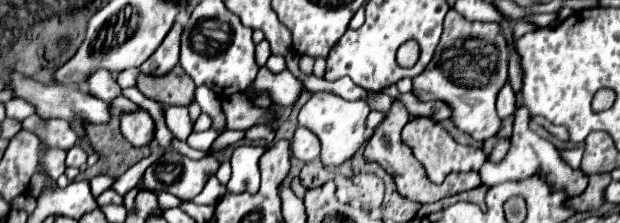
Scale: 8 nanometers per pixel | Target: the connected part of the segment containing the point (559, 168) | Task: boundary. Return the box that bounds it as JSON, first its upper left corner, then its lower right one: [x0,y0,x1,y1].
[479,108,589,198]

